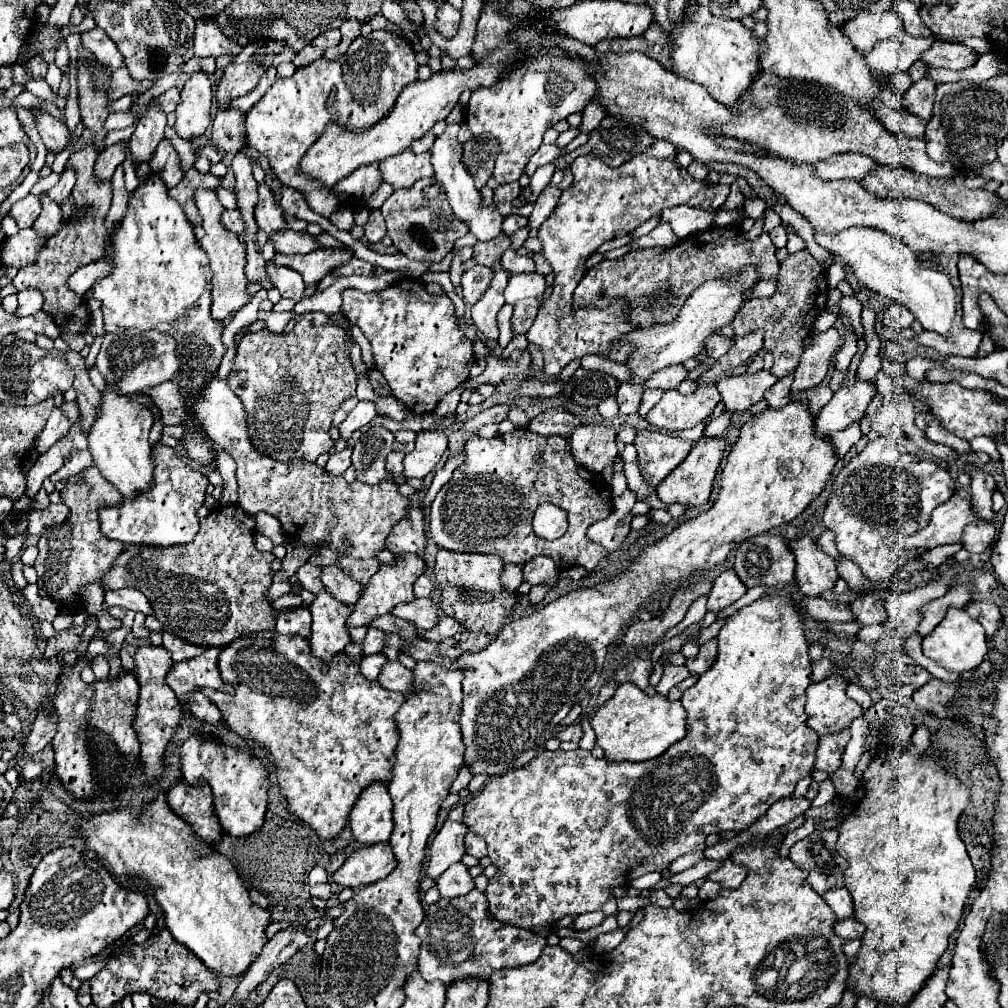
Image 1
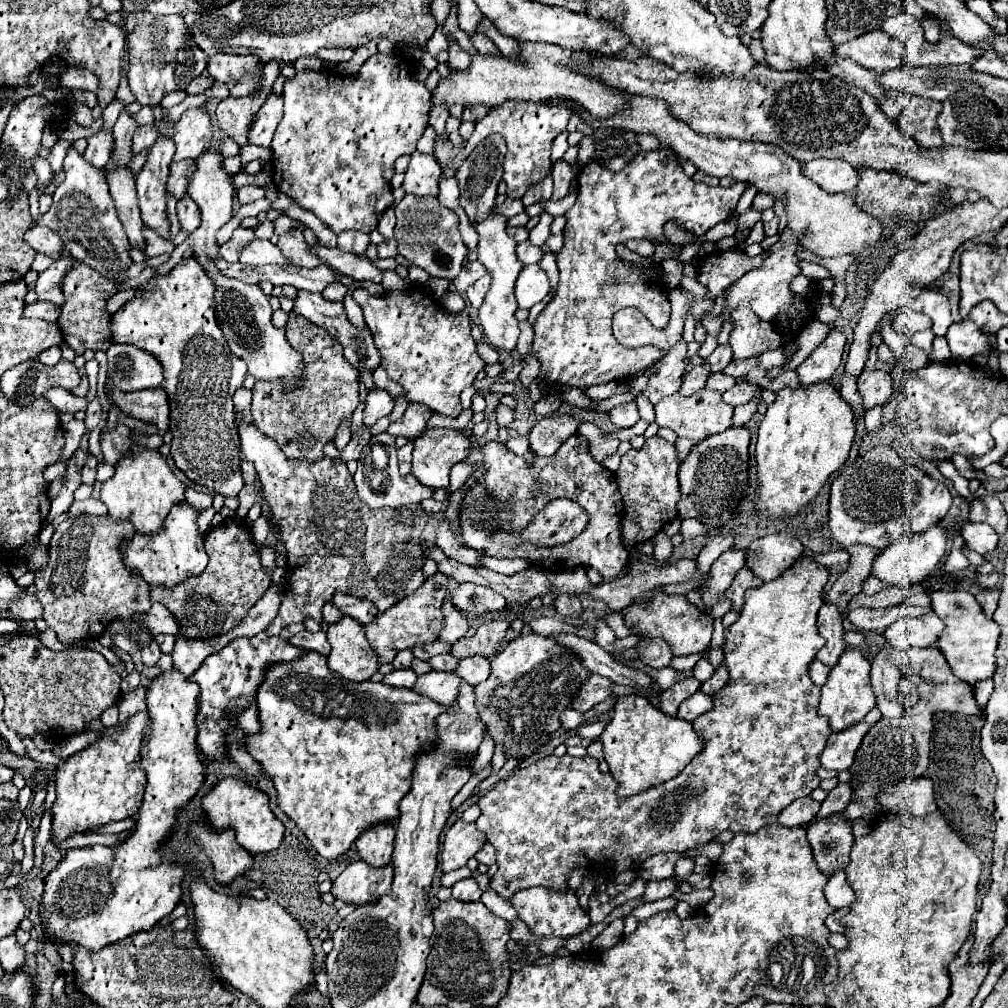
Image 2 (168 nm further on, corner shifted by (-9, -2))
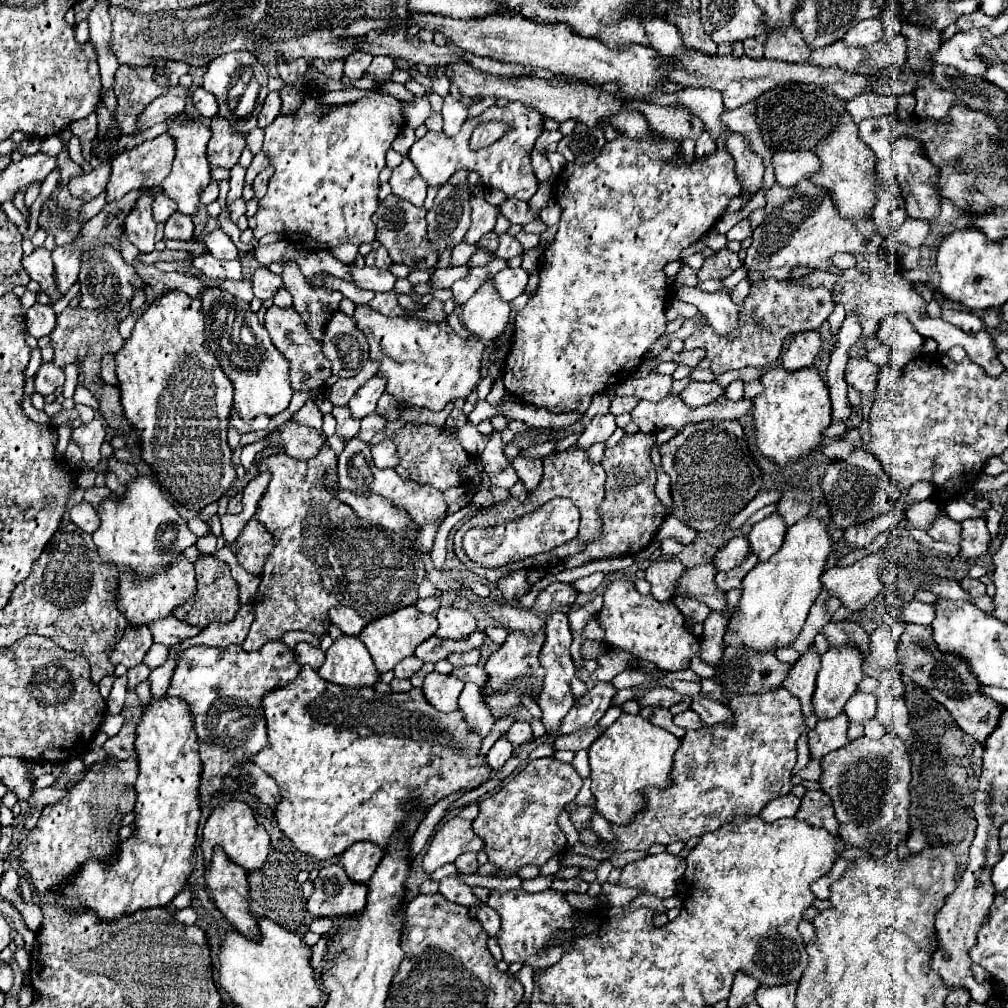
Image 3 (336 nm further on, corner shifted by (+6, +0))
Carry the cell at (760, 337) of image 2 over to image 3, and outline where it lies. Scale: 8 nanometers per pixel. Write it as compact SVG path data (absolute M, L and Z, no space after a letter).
M678 287L676 297L684 303L692 303L704 315L708 325L716 329L720 335L728 335L736 331L738 325L738 305L730 299L726 289L716 293L704 293L696 287Z

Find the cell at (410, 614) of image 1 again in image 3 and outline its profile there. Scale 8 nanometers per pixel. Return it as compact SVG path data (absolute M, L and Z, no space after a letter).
M440 607L436 613L440 623L436 635L444 639L466 639L476 631L476 621L470 611L454 609L454 607Z

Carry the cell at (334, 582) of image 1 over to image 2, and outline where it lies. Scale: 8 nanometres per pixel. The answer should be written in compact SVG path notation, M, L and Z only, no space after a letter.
M339 591L333 595L333 605L341 613L359 619L359 623L369 623L379 613L377 607L371 601L355 597L355 595L345 595L345 593L339 593Z

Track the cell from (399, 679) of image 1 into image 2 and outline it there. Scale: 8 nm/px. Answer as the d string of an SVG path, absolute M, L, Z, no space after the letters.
M429 671L425 675L417 677L417 683L411 687L413 691L419 691L419 695L425 695L433 699L439 705L451 705L457 695L457 687L461 683L461 677L455 673L443 673L443 671Z

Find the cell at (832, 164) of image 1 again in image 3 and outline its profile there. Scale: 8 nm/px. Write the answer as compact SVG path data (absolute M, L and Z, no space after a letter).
M774 151L772 167L776 183L792 187L810 173L816 173L820 169L820 161L810 151Z

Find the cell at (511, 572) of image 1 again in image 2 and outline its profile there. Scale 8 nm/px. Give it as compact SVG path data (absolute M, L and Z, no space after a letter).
M459 583L451 601L465 615L481 615L485 611L499 611L505 607L503 595L475 583Z

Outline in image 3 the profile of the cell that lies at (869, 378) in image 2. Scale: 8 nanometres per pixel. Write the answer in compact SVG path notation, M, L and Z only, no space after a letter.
M854 357L846 365L846 381L860 393L874 393L878 383L878 373L880 367L868 361L866 357Z

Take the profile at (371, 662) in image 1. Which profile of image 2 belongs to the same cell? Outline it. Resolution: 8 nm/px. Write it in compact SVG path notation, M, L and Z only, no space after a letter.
M393 669L383 677L383 683L393 687L411 687L415 683L417 675L411 669Z

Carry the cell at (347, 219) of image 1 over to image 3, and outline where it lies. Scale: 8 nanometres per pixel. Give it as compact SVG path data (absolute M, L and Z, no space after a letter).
M340 245L340 249L334 249L332 255L334 255L336 259L340 259L342 263L350 265L350 263L356 259L356 255L358 255L358 247L356 247L356 245Z

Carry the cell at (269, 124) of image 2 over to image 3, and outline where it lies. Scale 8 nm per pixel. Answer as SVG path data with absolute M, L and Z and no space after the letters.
M268 93L264 107L260 111L260 117L258 117L258 127L262 127L262 129L268 127L280 115L280 107L282 107L280 93Z

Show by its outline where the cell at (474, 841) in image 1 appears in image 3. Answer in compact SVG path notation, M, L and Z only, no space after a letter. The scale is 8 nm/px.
M474 853L460 855L454 863L456 863L456 867L458 867L458 873L462 873L462 875L478 873L478 861L476 861L476 855L474 855Z

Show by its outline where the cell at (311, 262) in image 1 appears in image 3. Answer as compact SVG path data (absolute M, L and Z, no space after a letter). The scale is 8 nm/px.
M214 229L212 233L204 235L202 237L204 245L208 247L208 251L216 257L216 259L240 259L240 253L238 249L234 247L234 243L230 241L230 237L220 231L220 229Z

